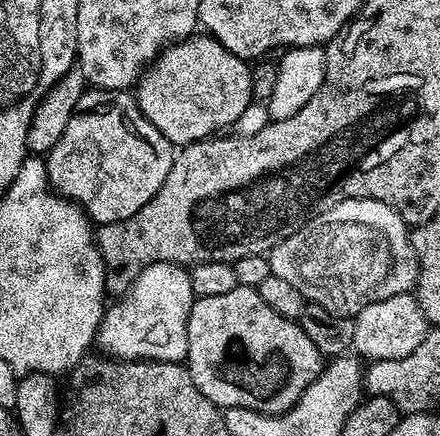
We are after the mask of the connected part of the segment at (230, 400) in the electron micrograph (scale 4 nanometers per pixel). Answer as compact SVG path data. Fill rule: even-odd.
M237 285L233 292L225 292L222 296L205 296L196 298L188 318L188 352L185 359L187 371L193 376L193 384L201 388L201 392L213 405L220 408L240 406L262 414L284 414L317 380L323 371L325 356L305 336L294 318L281 316L273 312L265 300L261 300L258 289L253 286Z

